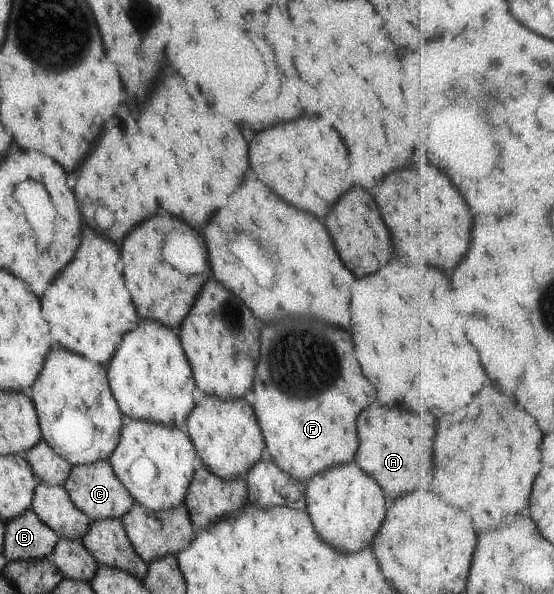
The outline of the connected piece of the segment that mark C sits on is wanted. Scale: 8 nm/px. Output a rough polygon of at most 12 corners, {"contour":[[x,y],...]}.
{"contour":[[108,459],[71,465],[62,487],[90,523],[134,501]]}

